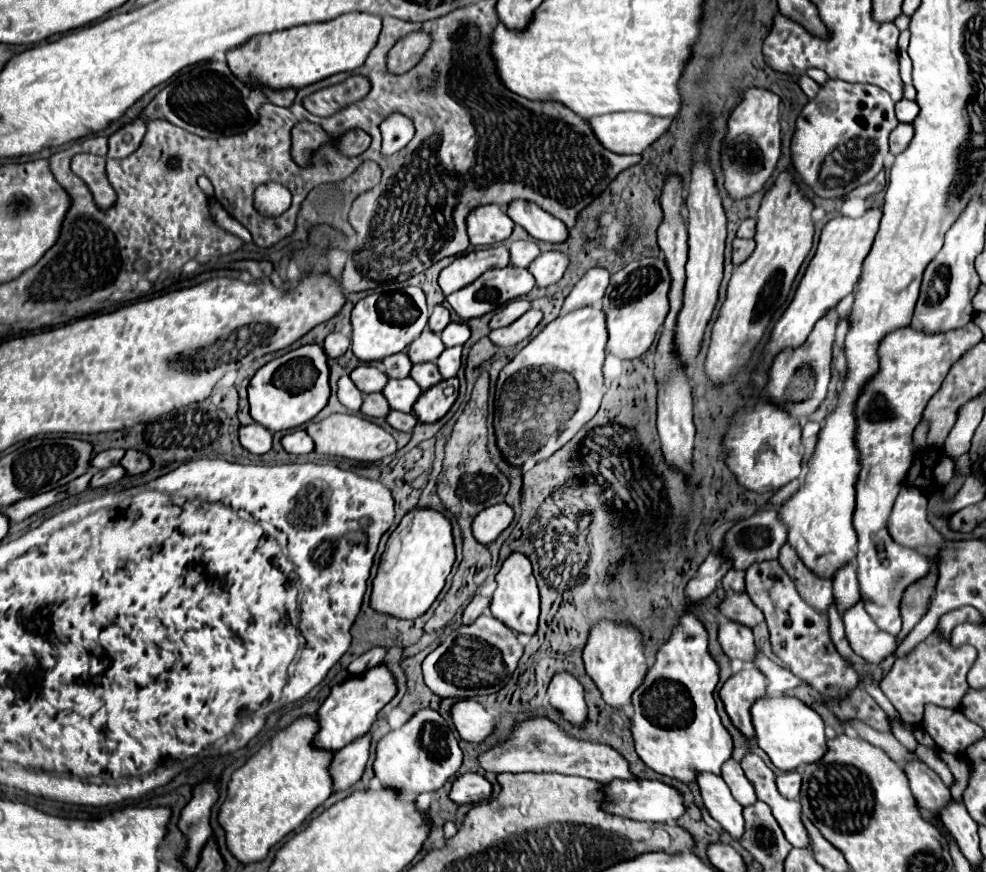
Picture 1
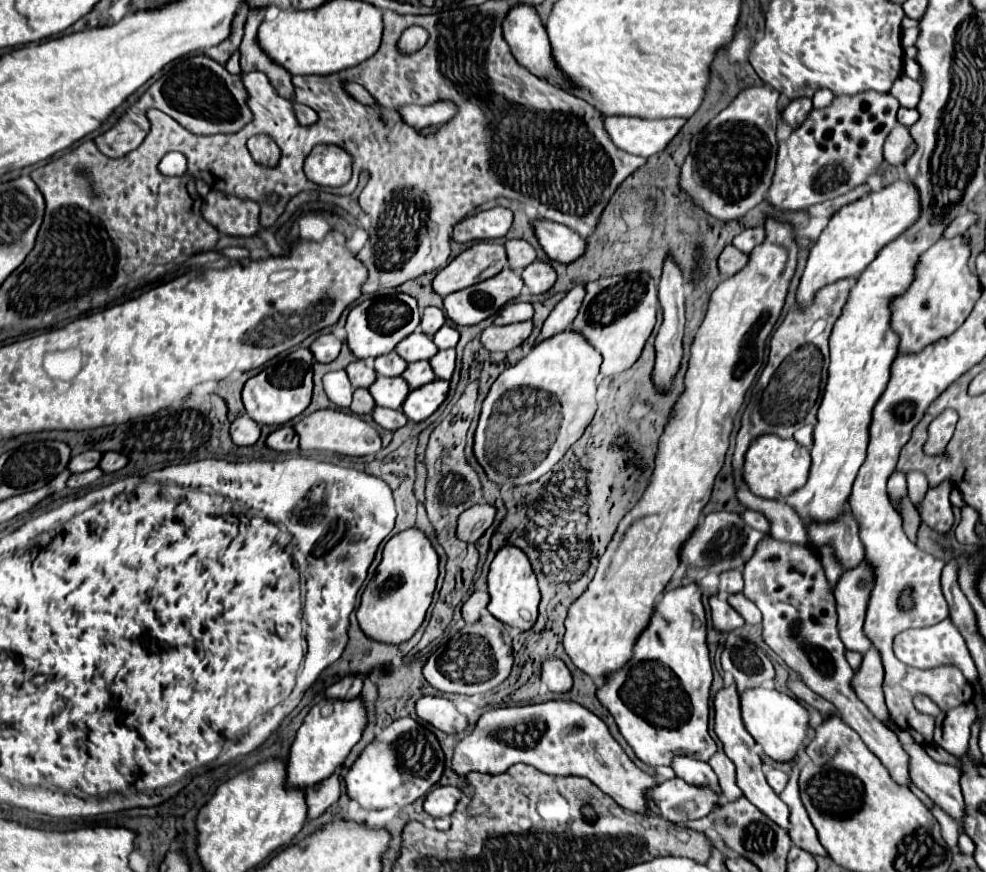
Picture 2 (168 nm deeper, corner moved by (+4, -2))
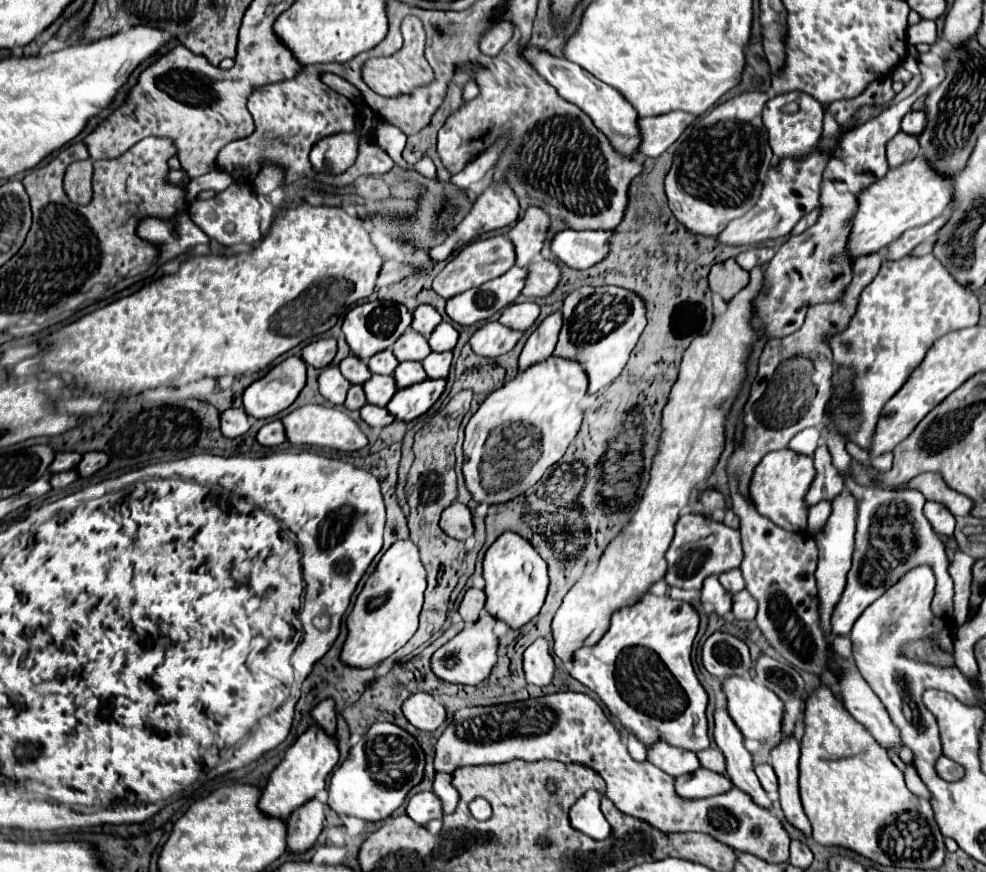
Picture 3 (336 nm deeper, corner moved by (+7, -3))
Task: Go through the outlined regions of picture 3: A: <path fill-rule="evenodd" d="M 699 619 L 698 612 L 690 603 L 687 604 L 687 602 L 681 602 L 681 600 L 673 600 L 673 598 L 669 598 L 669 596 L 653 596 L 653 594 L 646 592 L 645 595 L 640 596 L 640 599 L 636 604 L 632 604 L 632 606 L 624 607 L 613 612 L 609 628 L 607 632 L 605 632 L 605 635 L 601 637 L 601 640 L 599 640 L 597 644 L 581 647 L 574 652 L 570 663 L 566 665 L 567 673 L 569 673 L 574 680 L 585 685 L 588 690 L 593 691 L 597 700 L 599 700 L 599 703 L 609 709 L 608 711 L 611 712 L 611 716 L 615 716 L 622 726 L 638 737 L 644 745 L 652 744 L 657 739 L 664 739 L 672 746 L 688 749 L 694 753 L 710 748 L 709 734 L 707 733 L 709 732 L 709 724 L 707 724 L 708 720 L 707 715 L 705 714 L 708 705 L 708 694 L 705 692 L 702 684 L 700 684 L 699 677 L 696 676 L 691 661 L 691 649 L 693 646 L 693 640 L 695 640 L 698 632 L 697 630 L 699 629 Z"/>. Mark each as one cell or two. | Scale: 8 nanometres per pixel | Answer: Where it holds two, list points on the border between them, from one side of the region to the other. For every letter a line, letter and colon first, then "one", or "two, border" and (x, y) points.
A: one

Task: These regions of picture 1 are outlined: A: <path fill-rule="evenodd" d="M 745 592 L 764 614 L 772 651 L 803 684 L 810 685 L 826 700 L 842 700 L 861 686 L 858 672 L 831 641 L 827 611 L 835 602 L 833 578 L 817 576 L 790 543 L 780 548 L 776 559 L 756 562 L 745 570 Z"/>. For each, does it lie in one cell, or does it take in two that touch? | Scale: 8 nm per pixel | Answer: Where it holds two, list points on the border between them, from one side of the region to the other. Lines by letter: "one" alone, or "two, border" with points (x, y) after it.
A: two, border (777, 557), (777, 561), (794, 581), (797, 592), (810, 605), (826, 614)

